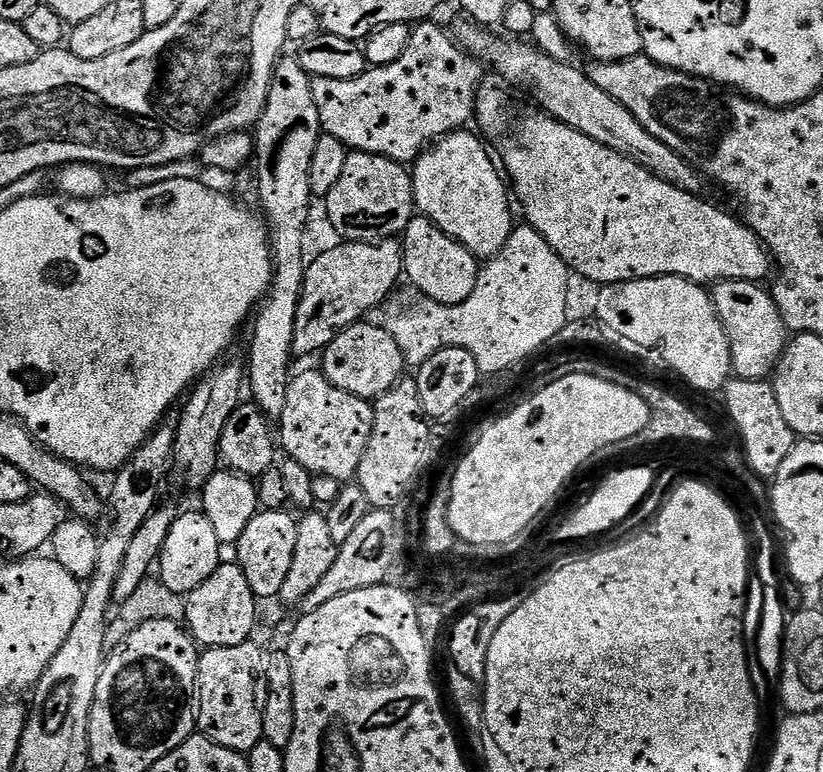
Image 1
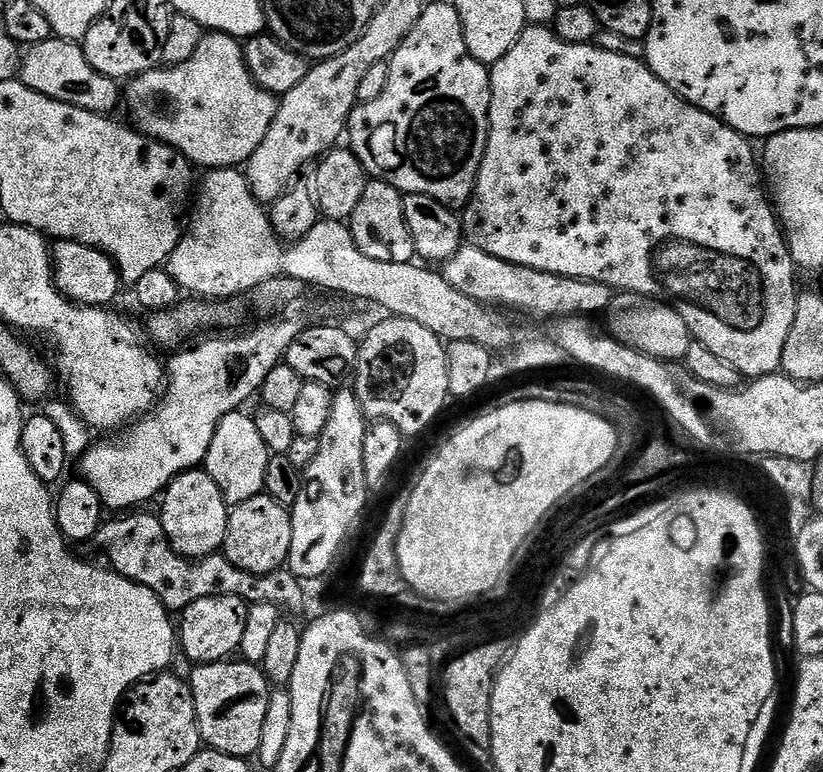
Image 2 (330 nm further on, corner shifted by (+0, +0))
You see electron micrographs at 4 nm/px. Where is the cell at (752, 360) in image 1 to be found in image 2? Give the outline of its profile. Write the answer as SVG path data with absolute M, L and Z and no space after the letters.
M528 26L506 50L504 57L491 65L492 86L488 93L486 121L488 141L484 144L484 157L481 155L478 160L472 198L462 212L462 232L467 243L486 250L486 254L494 258L502 258L530 270L593 280L624 294L658 300L673 308L684 319L693 337L704 344L706 350L714 350L718 358L726 358L726 362L730 362L730 366L734 366L741 377L755 378L779 373L782 350L796 313L797 265L792 259L773 205L766 195L758 152L752 149L753 141L683 100L677 92L670 90L670 86L666 86L666 82L662 82L662 78L648 69L643 59L635 60L632 56L596 47L595 43L562 42L548 26Z

